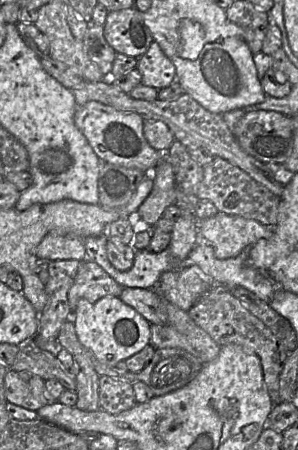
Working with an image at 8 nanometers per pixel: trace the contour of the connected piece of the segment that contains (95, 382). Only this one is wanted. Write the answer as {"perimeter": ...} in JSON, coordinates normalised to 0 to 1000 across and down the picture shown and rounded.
{"perimeter":[[[248,793],[265,809],[265,827],[255,836],[255,873],[262,889],[252,900],[268,911],[336,911],[332,898],[332,840],[309,811],[309,793]]]}

